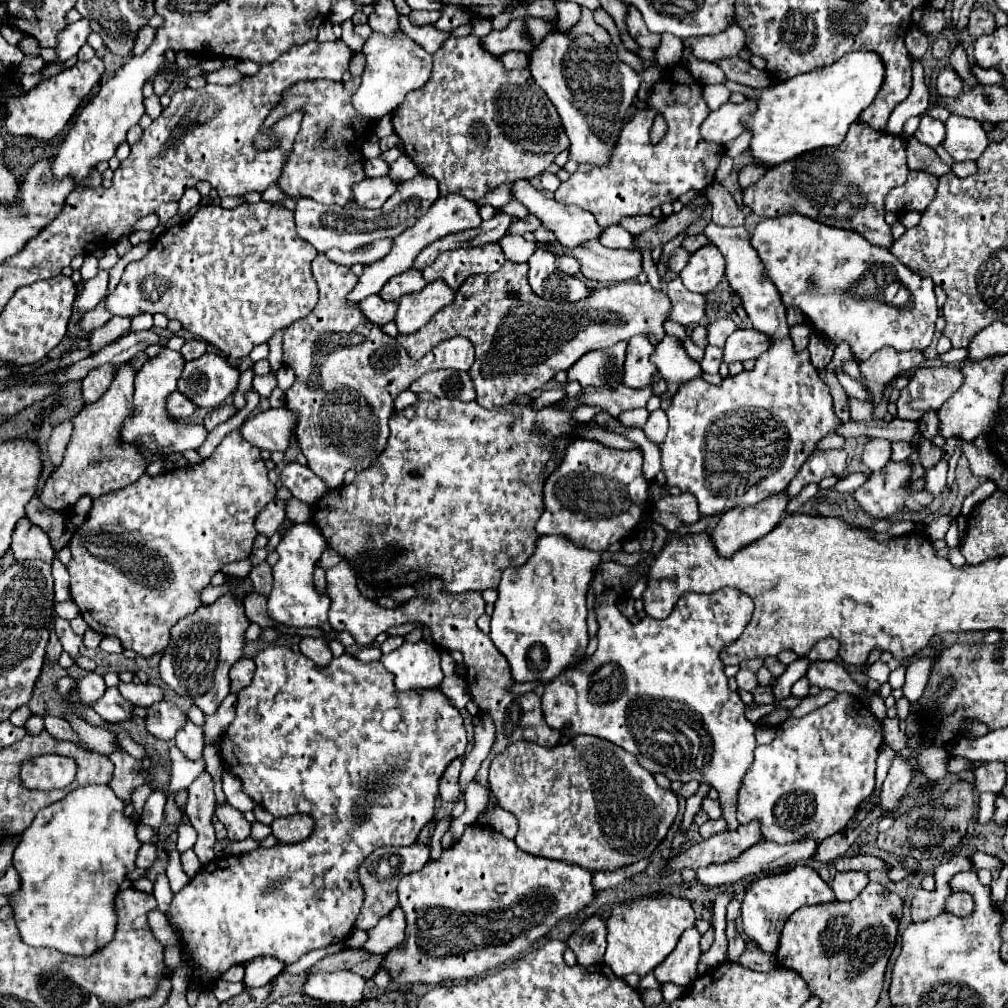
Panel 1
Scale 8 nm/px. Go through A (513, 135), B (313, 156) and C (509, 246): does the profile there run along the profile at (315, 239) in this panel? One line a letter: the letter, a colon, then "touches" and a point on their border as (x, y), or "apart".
A: touches (433, 179)
B: touches (321, 202)
C: apart

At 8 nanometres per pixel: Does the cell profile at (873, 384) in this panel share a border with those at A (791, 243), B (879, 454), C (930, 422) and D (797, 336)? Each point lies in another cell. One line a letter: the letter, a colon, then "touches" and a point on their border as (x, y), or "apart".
A: touches (890, 348)
B: apart
C: apart
D: apart

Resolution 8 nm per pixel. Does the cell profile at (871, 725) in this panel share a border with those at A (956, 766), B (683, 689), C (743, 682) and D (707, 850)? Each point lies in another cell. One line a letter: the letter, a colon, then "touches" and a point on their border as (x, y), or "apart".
A: apart
B: touches (741, 784)
C: apart
D: touches (760, 825)

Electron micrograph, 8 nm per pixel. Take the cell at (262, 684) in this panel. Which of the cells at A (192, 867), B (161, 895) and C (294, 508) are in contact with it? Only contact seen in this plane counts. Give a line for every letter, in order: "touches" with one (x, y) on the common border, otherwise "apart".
A: touches (196, 871)
B: touches (169, 903)
C: apart

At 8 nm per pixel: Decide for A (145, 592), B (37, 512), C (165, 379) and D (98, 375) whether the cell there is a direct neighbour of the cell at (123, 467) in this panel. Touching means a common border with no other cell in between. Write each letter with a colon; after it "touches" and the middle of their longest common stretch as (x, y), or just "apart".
A: touches (119, 489)
B: touches (50, 507)
C: touches (131, 416)
D: touches (105, 390)

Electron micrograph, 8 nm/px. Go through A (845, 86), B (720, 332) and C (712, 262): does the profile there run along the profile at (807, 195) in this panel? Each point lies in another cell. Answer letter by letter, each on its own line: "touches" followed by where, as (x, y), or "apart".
A: touches (813, 150)
B: apart
C: apart

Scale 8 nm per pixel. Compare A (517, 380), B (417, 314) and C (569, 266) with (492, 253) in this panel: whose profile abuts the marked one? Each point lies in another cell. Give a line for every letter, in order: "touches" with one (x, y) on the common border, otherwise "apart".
A: touches (479, 274)
B: touches (442, 284)
C: apart

